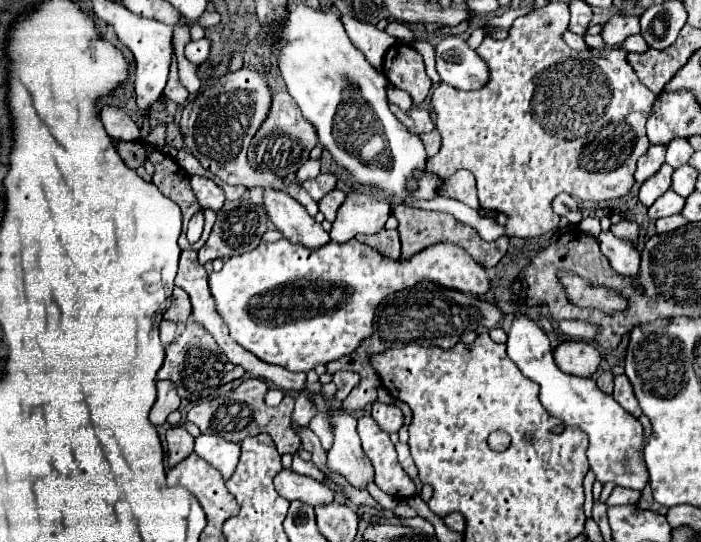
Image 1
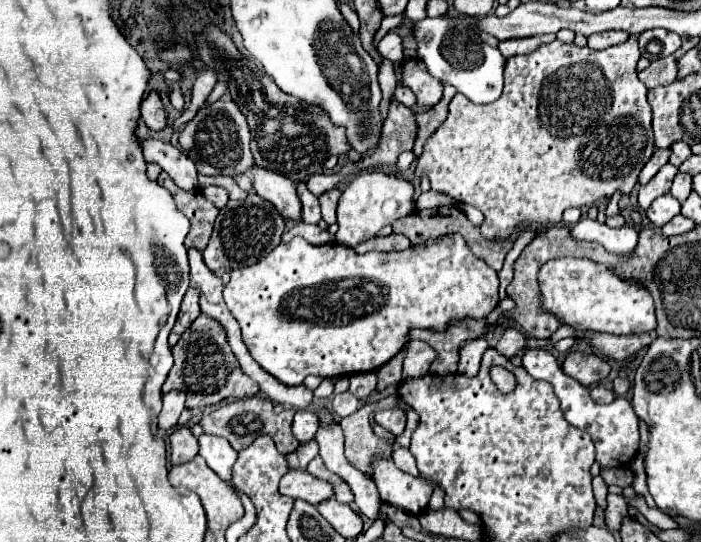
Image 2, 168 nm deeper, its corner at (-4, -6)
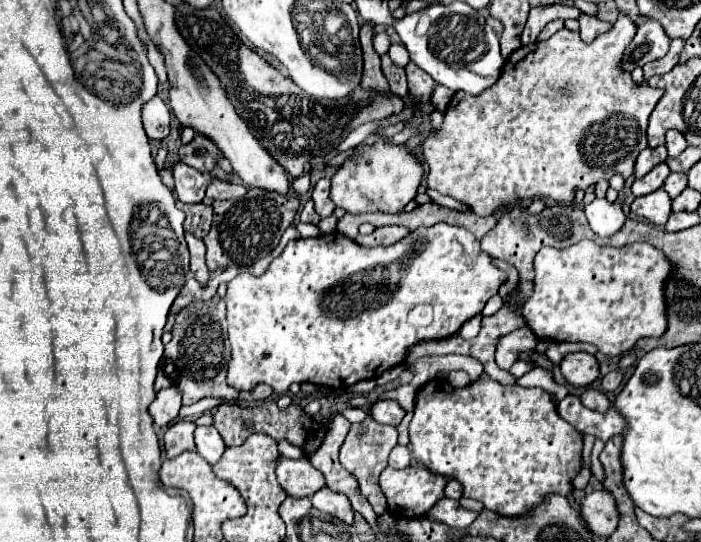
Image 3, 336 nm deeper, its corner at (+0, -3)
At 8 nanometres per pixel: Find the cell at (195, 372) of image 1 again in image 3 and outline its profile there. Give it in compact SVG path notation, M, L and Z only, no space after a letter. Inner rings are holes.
M218 299L196 301L178 313L172 327L172 341L166 345L164 355L158 365L156 391L164 387L176 387L182 391L182 405L192 405L204 397L214 397L222 401L244 401L254 403L270 397L272 389L266 383L250 391L238 391L226 383L226 363L230 361L230 343L226 331L226 303Z

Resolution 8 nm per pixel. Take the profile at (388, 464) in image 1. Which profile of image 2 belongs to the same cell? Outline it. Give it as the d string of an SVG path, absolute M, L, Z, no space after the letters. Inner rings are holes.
M390 458L374 466L374 482L382 502L398 506L414 516L420 516L430 502L434 484L424 478L414 478L394 466Z

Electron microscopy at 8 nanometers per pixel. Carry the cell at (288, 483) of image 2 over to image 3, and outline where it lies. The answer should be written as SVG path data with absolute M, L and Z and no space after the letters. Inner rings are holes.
M280 457L276 477L290 497L310 497L324 487L324 475L318 469L314 469L306 457L302 459Z

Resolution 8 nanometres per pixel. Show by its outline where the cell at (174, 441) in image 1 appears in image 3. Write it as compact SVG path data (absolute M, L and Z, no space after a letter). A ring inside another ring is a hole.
M178 421L164 433L164 451L168 459L184 451L196 451L194 429L196 425L192 421Z

